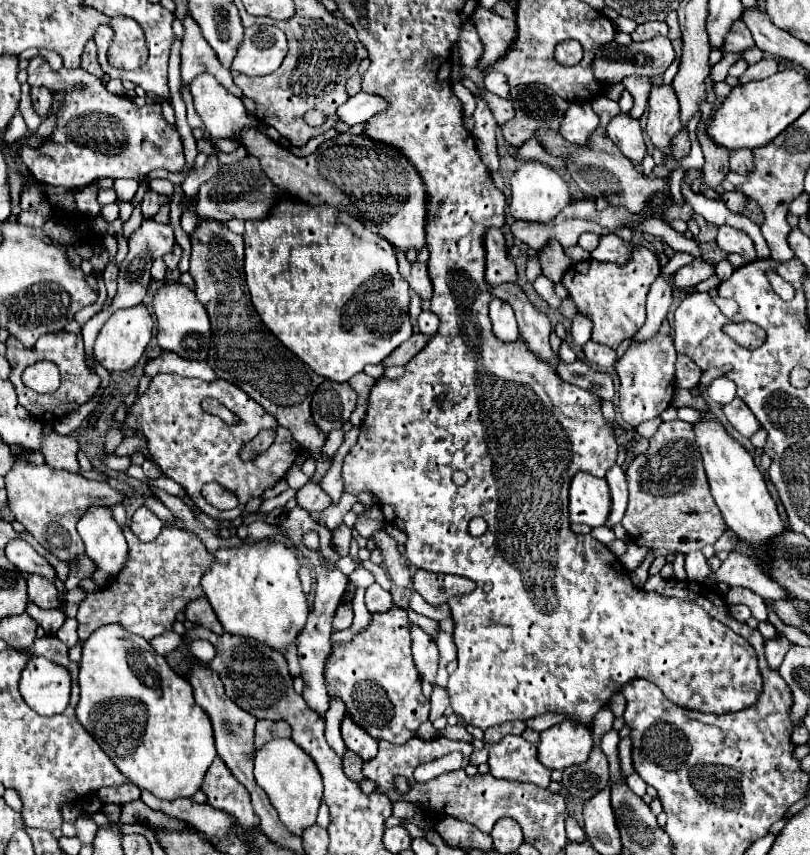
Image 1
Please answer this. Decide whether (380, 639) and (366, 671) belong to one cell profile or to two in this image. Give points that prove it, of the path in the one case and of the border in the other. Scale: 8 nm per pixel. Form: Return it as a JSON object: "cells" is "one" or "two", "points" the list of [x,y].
{"cells":"one","points":[[378,656]]}

